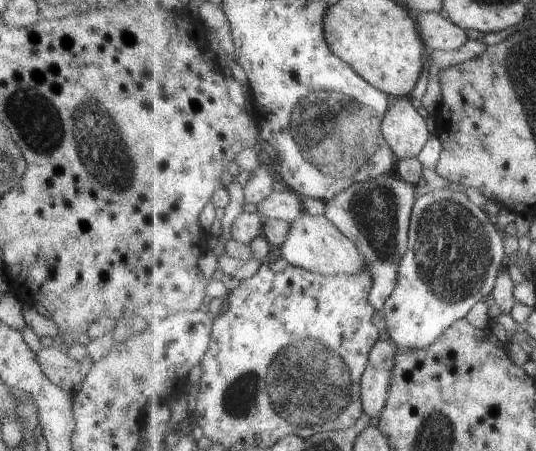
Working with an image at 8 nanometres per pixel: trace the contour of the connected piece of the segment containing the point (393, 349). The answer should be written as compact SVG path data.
M390 339L379 340L369 354L368 369L362 377L362 401L364 413L371 417L379 415L385 409L397 350L397 345Z

